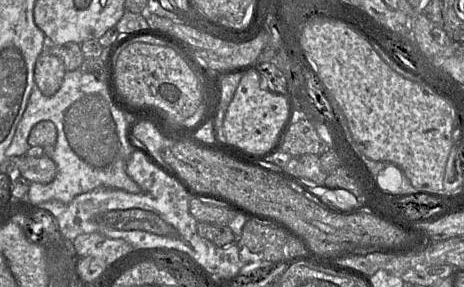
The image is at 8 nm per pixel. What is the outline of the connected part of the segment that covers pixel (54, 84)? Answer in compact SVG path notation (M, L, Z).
M45 48L35 62L34 82L44 95L52 96L59 90L65 73L62 60Z

